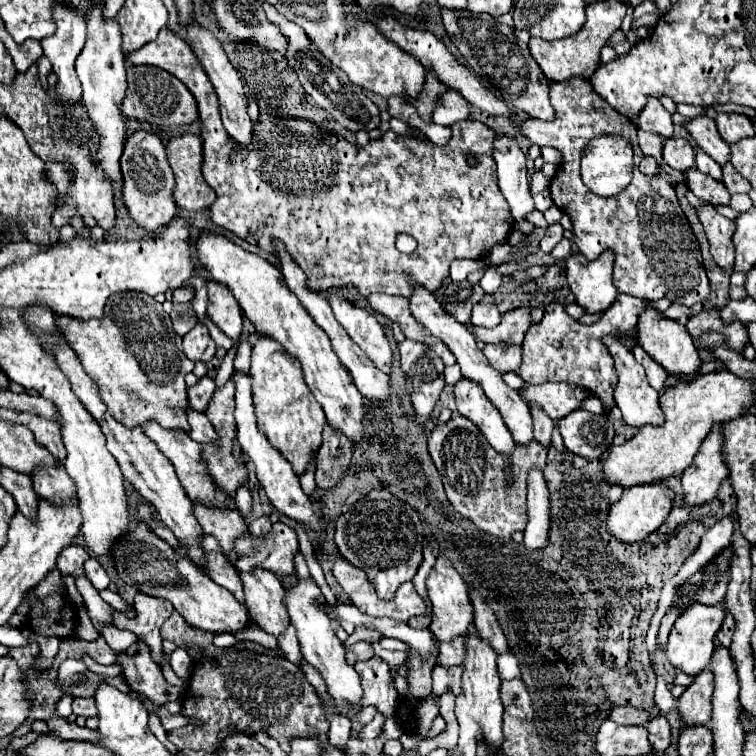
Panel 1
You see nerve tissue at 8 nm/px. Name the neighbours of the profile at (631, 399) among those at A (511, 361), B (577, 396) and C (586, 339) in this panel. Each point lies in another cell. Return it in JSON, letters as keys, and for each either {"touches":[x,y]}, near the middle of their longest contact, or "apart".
{"A":"apart","B":"apart","C":{"touches":[612,358]}}

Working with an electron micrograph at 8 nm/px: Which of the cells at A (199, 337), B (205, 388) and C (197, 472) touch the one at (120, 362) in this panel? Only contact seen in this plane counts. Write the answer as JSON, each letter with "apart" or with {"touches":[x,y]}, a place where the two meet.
{"A":{"touches":[184,353]},"B":{"touches":[186,396]},"C":{"touches":[162,425]}}

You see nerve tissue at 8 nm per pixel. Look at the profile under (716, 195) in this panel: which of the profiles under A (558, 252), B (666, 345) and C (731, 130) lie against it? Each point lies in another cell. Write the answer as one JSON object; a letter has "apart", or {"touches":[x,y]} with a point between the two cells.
{"A":"apart","B":"apart","C":"apart"}

